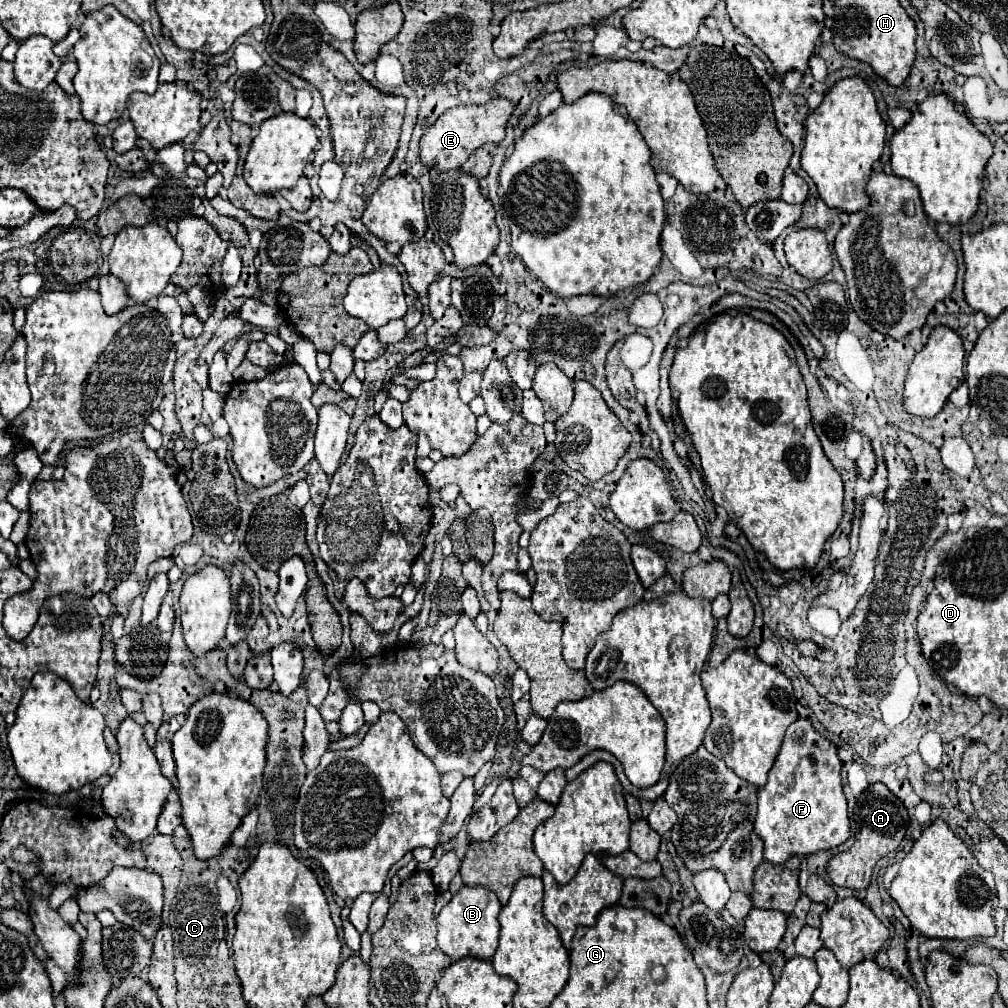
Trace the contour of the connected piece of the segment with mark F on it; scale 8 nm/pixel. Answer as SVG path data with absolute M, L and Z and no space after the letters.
M796 719L788 727L782 749L774 761L774 767L768 773L768 783L758 791L758 813L754 821L754 833L760 835L764 841L766 861L780 865L792 855L806 857L822 849L832 849L850 837L850 819L846 797L842 793L840 769L842 761L836 755L836 747L826 737L822 737L808 719Z

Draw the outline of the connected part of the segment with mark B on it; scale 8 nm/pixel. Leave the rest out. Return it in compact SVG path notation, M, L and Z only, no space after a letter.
M464 885L452 901L440 911L438 915L438 947L450 955L454 961L462 957L480 957L480 959L490 959L498 947L498 913L502 905L498 897L484 889L482 885L468 887Z

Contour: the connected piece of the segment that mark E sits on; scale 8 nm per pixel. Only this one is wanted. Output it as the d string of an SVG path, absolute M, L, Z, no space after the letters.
M494 97L482 105L458 105L448 109L438 117L438 121L432 127L428 127L420 141L422 163L436 171L460 167L472 155L472 151L476 151L484 143L500 143L504 139L508 119L514 113L514 109L516 103L504 97Z

